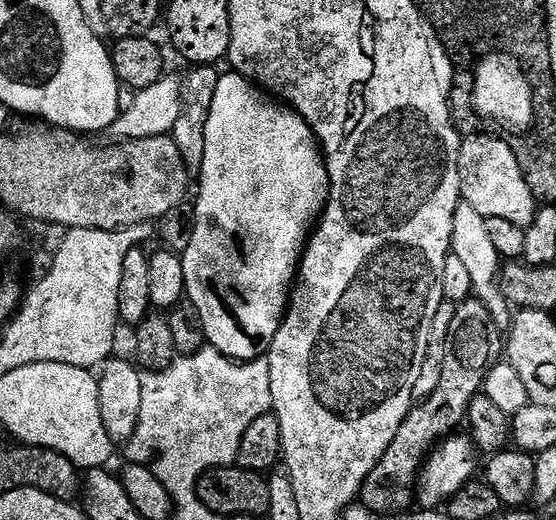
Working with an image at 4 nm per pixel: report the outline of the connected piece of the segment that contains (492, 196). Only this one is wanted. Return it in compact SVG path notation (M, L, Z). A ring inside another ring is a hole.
M473 134L462 142L459 181L462 200L484 219L503 217L503 221L511 221L511 225L527 228L539 210L538 201L527 185L525 174L519 167L511 145L507 145L504 138L496 134Z

